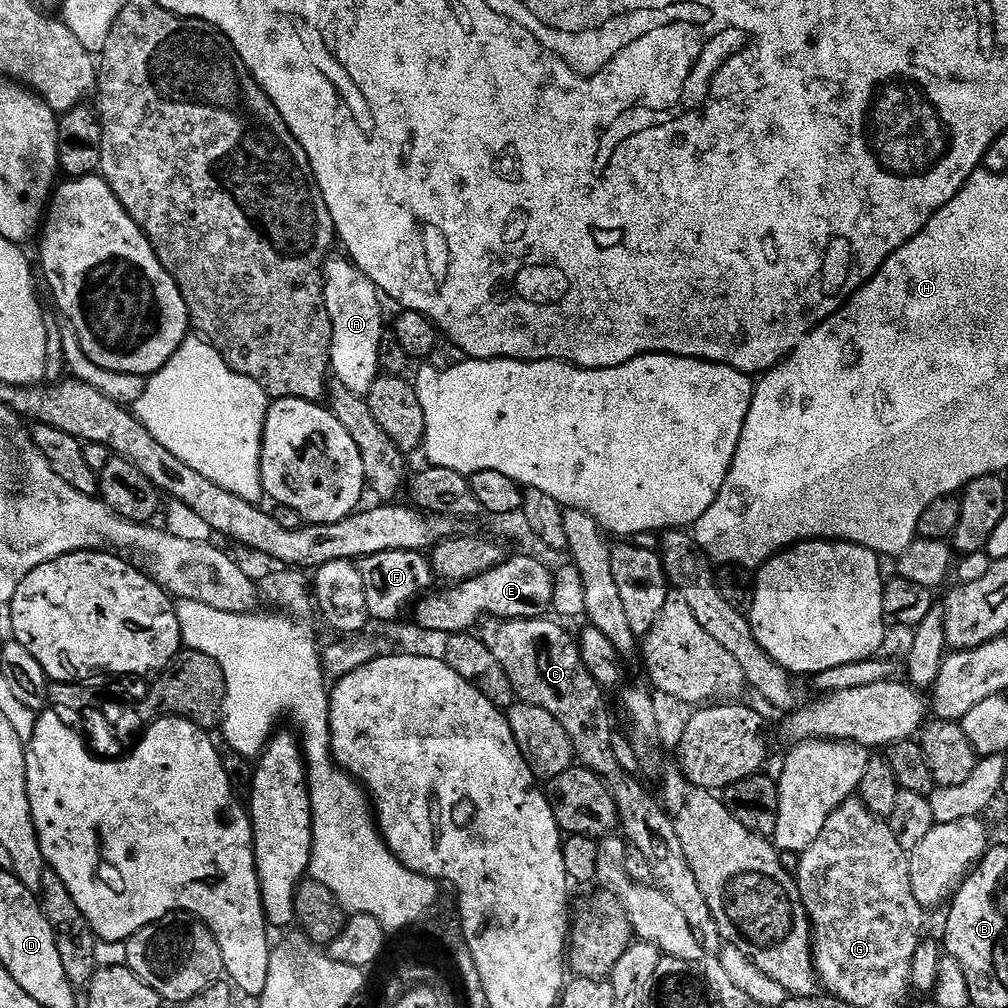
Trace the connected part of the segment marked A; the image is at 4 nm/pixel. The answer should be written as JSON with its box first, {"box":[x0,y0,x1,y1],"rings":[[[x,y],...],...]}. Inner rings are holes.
{"box":[324,258,386,397],"rings":[[[332,258],[324,265],[324,297],[332,323],[331,375],[339,384],[346,386],[346,390],[367,397],[377,376],[381,375],[378,346],[386,334],[384,312],[380,309],[382,293],[351,260]]]}

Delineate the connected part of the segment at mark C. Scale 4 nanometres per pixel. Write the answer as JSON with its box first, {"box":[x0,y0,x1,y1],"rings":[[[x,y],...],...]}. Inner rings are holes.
{"box":[478,618,724,953],"rings":[[[488,618],[479,625],[478,635],[482,642],[486,642],[486,646],[490,646],[490,654],[498,658],[502,670],[506,670],[506,675],[510,677],[510,682],[514,682],[517,697],[523,703],[538,706],[546,710],[546,714],[552,715],[558,726],[566,730],[572,743],[573,757],[578,761],[579,767],[588,768],[603,778],[616,808],[620,811],[619,827],[629,845],[646,860],[651,872],[651,883],[673,900],[678,910],[685,915],[690,928],[699,934],[706,950],[719,953],[724,943],[717,922],[710,914],[705,895],[690,869],[682,840],[676,833],[676,823],[664,811],[661,801],[657,797],[655,800],[644,789],[643,782],[639,780],[641,777],[627,772],[619,764],[614,755],[614,729],[608,704],[604,701],[605,689],[594,682],[590,670],[586,670],[580,657],[579,643],[574,639],[573,633],[571,636],[562,625],[564,624],[552,618]]]}

